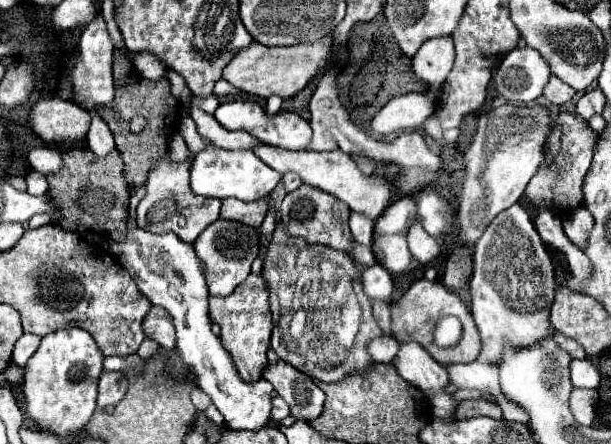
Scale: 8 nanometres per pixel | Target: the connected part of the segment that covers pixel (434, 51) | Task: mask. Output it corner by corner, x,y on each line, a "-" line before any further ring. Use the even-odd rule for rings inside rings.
452,37
428,39
412,59
414,75
430,87
442,87
454,65

